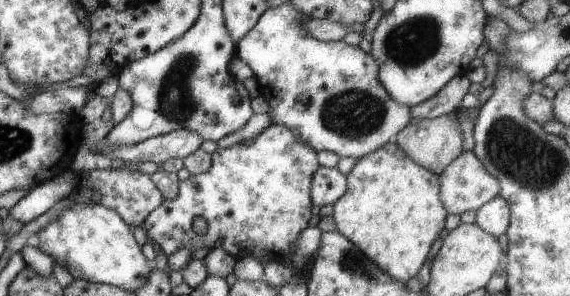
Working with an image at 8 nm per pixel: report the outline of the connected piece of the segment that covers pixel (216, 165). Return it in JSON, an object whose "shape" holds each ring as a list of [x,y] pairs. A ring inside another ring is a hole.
{"shape":[[[271,124],[257,133],[257,136],[245,136],[244,140],[229,148],[216,148],[210,157],[212,161],[209,170],[191,174],[189,178],[181,180],[175,198],[162,200],[161,204],[146,216],[142,224],[147,239],[158,244],[166,256],[173,254],[177,248],[187,248],[193,252],[199,248],[220,247],[237,261],[250,255],[263,268],[265,264],[271,262],[271,258],[280,257],[282,265],[295,271],[289,264],[291,252],[289,246],[297,238],[297,234],[307,227],[311,218],[310,182],[319,166],[316,150],[295,138],[295,134],[285,126]],[[193,216],[202,216],[205,219],[207,224],[205,234],[196,235],[193,232],[191,228]]]}

